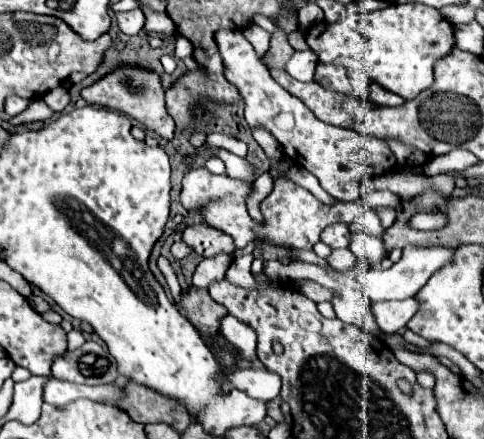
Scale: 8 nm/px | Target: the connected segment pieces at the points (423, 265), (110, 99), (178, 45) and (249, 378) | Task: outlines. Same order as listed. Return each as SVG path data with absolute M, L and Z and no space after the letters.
M405 248L403 256L397 264L393 264L389 270L369 270L363 274L361 282L365 286L365 296L369 298L371 304L381 302L381 300L405 300L411 298L427 284L431 274L445 266L453 256L451 248Z
M131 66L117 68L115 72L107 74L99 82L95 82L93 86L81 90L81 96L89 104L107 106L111 110L123 112L129 118L135 118L141 126L145 126L147 130L153 130L155 134L159 134L165 140L173 138L173 122L171 122L171 116L166 109L165 94L163 94L163 88L161 88L161 80L151 70L141 70L141 68L131 68Z
M179 36L177 42L175 42L175 56L183 60L183 58L187 58L187 56L191 56L191 54L193 54L193 44L191 44L187 38Z
M239 368L229 372L227 388L239 388L257 400L275 400L281 392L281 380L267 368Z

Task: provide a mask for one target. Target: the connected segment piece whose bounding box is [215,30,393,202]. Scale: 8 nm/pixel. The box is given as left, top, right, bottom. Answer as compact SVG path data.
M241 30L215 32L215 42L223 60L225 78L237 88L245 102L247 124L269 130L283 146L283 152L297 166L303 166L307 172L311 172L327 194L345 202L355 200L361 180L365 176L379 176L381 164L389 164L389 156L393 156L393 152L383 140L317 120L301 100L281 88L271 78L267 66L255 54L251 42L241 34Z

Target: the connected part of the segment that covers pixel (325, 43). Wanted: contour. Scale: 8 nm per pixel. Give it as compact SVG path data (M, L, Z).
M409 2L367 14L349 14L333 24L319 22L307 30L305 42L321 62L341 64L349 72L369 76L383 88L411 100L433 84L433 64L455 46L455 36L451 22L435 8Z

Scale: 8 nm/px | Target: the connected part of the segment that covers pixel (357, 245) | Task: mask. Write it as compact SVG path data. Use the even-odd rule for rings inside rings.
M351 232L349 250L359 258L367 258L371 264L379 264L383 254L383 244L377 236L369 232Z

